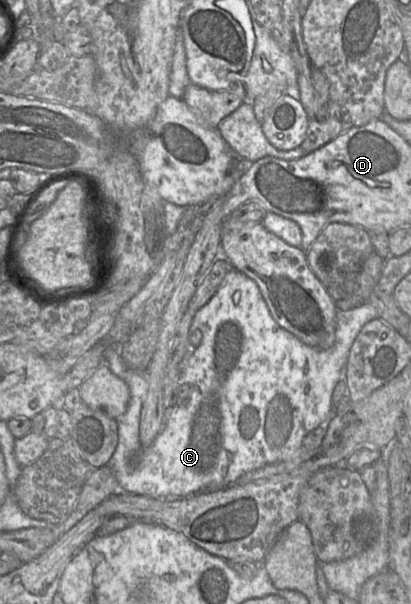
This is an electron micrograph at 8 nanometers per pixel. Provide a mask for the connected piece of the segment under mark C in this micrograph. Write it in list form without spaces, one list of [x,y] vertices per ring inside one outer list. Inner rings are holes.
[[[232,269],[226,275],[215,295],[206,305],[196,311],[193,316],[191,331],[199,329],[202,332],[203,339],[199,346],[191,348],[190,355],[184,359],[183,369],[179,378],[179,385],[184,385],[184,383],[190,383],[193,385],[191,398],[188,403],[178,405],[172,410],[167,410],[167,418],[163,430],[156,437],[154,442],[148,446],[143,445],[140,440],[140,413],[148,391],[147,374],[145,371],[139,371],[126,366],[118,353],[117,347],[107,347],[105,351],[104,364],[107,365],[116,376],[124,380],[130,389],[130,401],[128,403],[127,410],[124,414],[116,418],[119,433],[118,444],[110,461],[106,465],[111,469],[117,479],[119,483],[119,490],[125,493],[140,494],[156,498],[185,498],[194,494],[219,490],[231,486],[243,474],[251,470],[257,469],[268,463],[284,460],[294,455],[302,448],[303,438],[330,416],[332,409],[332,392],[337,383],[344,376],[344,369],[347,364],[349,351],[353,342],[362,327],[377,317],[378,313],[376,308],[369,302],[350,310],[338,310],[334,344],[326,349],[311,347],[303,343],[291,332],[282,328],[274,320],[261,291],[254,280],[242,272]]]

